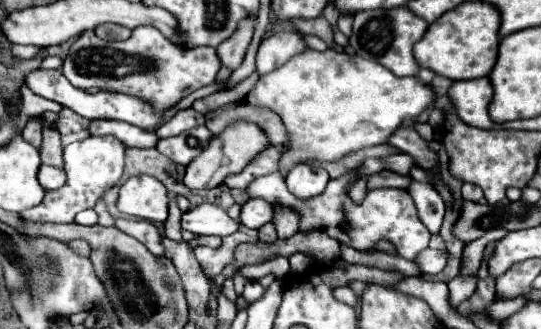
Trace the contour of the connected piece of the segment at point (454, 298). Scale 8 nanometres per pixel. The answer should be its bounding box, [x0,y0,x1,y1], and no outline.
[448,269,476,307]

